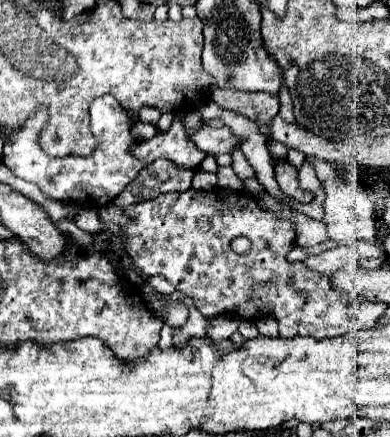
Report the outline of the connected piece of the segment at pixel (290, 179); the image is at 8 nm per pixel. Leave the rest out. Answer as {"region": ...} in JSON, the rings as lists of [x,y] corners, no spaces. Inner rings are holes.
{"region":[[[279,164],[279,166],[275,166],[275,176],[277,176],[277,182],[279,182],[281,190],[285,194],[289,194],[291,198],[295,198],[297,202],[307,204],[307,202],[311,202],[315,198],[313,192],[307,192],[307,190],[299,188],[297,168],[293,168],[291,164]]]}

